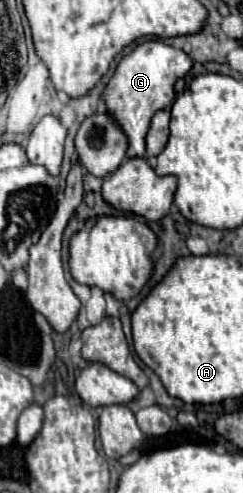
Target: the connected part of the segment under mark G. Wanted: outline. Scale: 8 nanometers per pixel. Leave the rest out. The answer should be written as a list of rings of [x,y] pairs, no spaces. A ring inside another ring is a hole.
[[[148,40],[138,44],[130,54],[126,54],[118,66],[110,82],[100,94],[100,102],[106,112],[114,112],[118,116],[118,124],[126,132],[130,140],[130,148],[126,156],[144,156],[146,154],[146,132],[150,128],[150,120],[156,110],[164,110],[174,102],[174,82],[180,76],[186,76],[192,68],[192,58],[182,50],[174,50],[172,46],[160,40]]]

